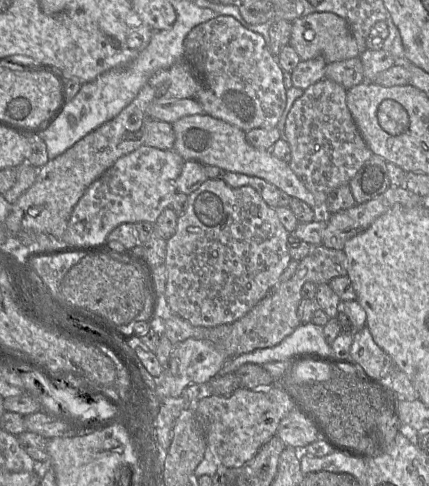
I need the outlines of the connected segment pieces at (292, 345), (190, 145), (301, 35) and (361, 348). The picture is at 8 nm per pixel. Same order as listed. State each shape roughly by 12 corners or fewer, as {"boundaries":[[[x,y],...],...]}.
{"boundaries":[[[300,324],[276,346],[228,358],[217,375],[247,363],[288,361],[308,351],[333,354],[323,327]],[[206,113],[172,123],[184,161],[266,180],[316,207],[290,165]],[[332,12],[294,20],[290,45],[302,61],[360,56],[347,22]],[[367,326],[353,335],[350,358],[379,380],[396,368]]]}

